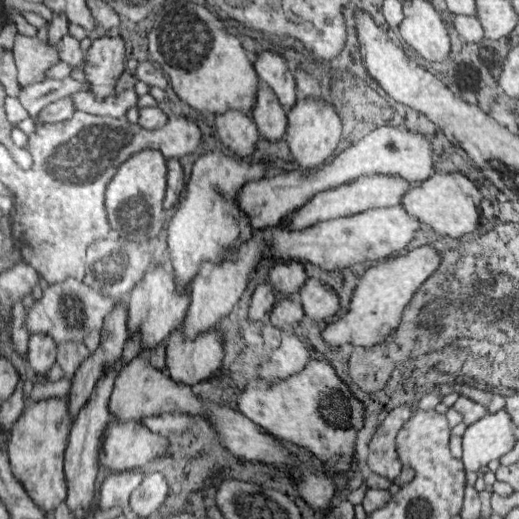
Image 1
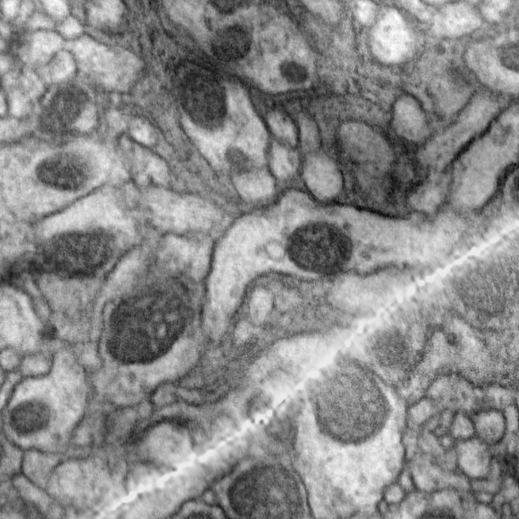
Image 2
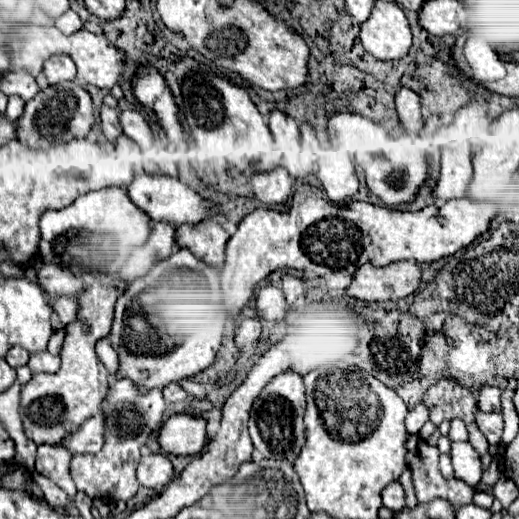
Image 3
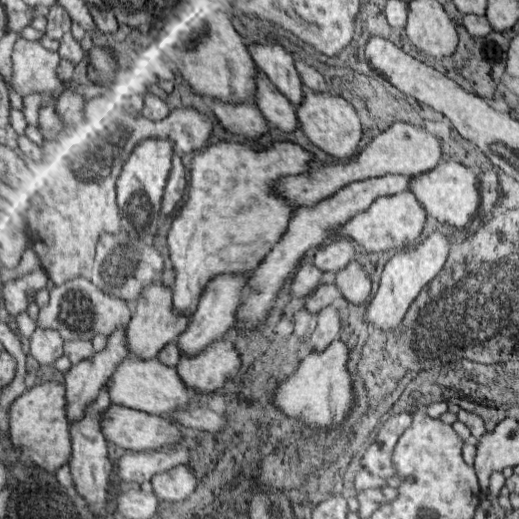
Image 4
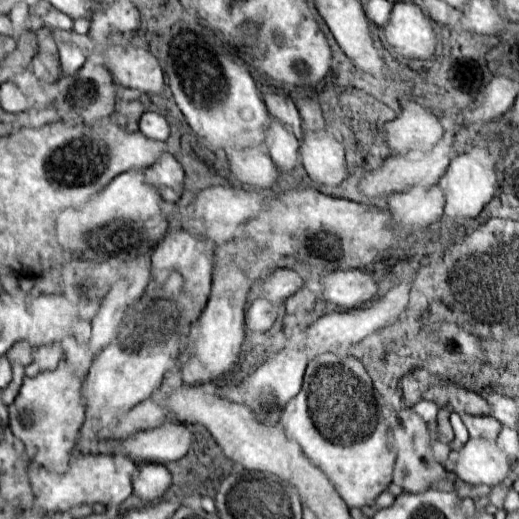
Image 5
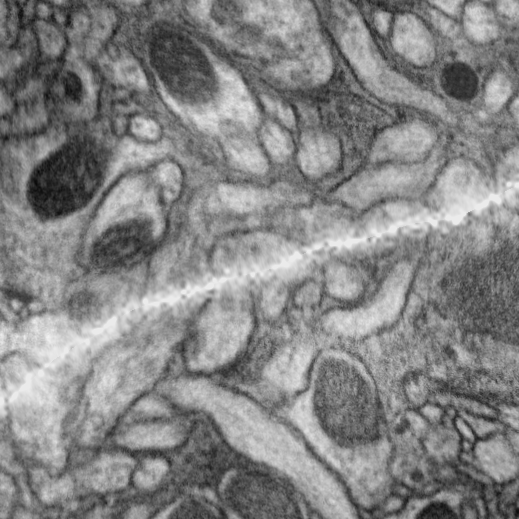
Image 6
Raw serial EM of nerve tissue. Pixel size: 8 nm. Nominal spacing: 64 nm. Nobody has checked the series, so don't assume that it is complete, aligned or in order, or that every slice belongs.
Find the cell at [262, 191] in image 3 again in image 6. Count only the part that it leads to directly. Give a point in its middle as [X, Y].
[244, 153]

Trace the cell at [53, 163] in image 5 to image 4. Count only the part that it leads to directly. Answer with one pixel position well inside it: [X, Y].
[78, 197]

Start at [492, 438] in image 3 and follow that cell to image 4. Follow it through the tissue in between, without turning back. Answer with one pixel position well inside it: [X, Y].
[476, 424]

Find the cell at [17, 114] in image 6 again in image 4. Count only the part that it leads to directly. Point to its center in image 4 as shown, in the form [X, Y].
[71, 104]

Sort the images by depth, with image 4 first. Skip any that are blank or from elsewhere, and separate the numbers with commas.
4, 1, 6, 5, 2, 3

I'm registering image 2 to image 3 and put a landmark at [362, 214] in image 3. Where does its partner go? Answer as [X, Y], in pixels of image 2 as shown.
[349, 219]

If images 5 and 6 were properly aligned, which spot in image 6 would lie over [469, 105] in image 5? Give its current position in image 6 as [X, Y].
[463, 109]

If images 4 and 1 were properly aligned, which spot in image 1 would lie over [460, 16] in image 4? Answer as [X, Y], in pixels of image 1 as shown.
[458, 23]

